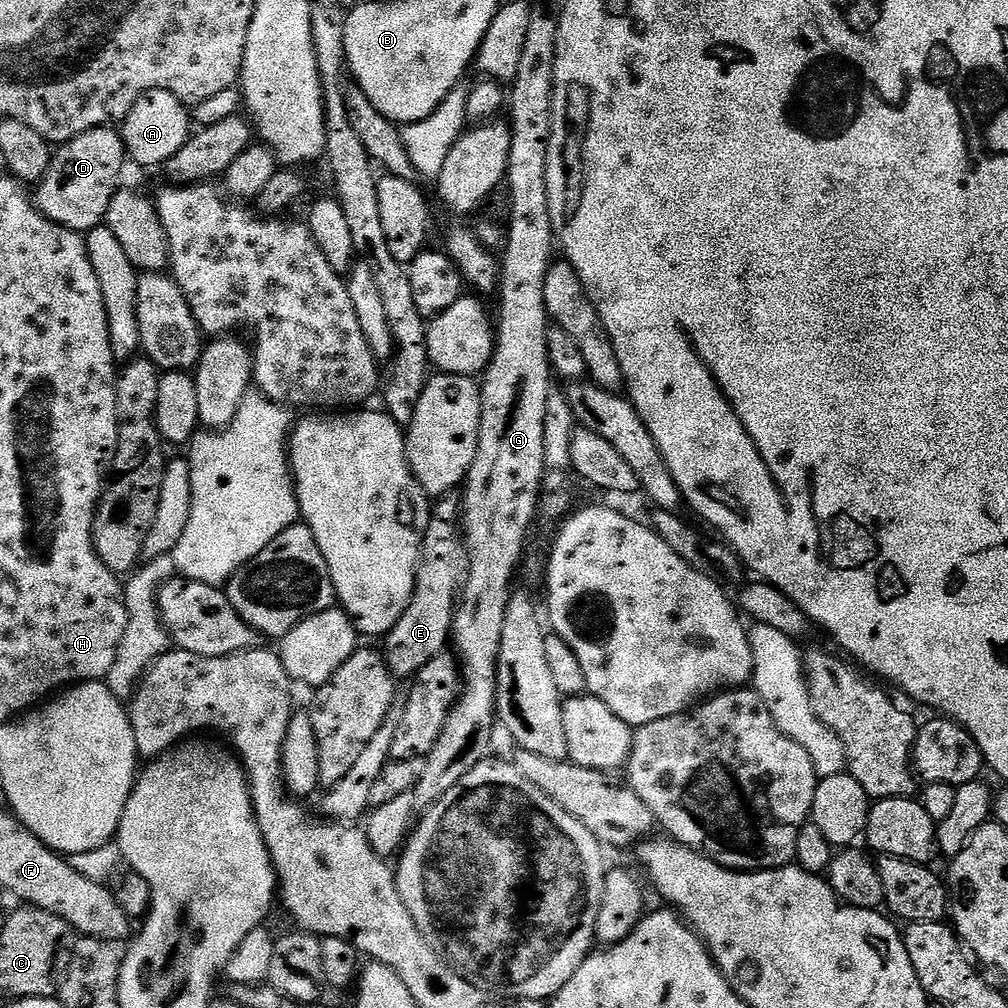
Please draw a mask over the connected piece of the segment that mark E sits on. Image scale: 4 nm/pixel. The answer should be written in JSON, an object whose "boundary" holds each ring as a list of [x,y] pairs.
{"boundary":[[[456,494],[439,497],[431,509],[431,519],[420,541],[416,588],[402,618],[398,618],[396,625],[382,640],[382,644],[388,647],[386,663],[393,677],[415,677],[417,672],[421,672],[433,658],[449,647],[458,589],[462,584],[462,564],[456,561],[462,556],[462,533],[457,524],[459,515],[460,496]]]}

